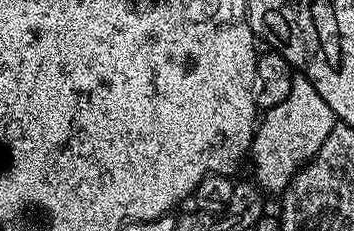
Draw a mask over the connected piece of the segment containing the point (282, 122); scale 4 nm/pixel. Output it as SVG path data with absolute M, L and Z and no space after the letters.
M293 76L290 83L290 95L282 99L274 108L267 110L259 118L256 131L252 134L250 162L256 168L255 184L265 194L283 194L284 188L292 182L292 177L303 165L312 160L312 156L326 143L326 135L337 125L336 117L330 111L326 99L314 91L314 87L305 77Z

